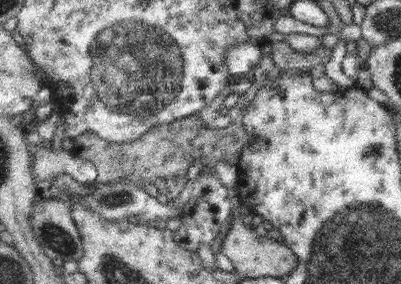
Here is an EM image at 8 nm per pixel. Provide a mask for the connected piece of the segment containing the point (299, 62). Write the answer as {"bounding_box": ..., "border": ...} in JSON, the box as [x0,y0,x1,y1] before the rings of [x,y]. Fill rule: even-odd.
{"bounding_box":[266,40,332,71],"border":[[[285,40],[275,42],[275,44],[266,44],[266,49],[272,51],[267,53],[272,57],[272,61],[280,71],[293,70],[294,68],[307,71],[317,64],[329,63],[332,54],[332,50],[326,47],[321,47],[310,53],[299,52],[293,50]]]}

